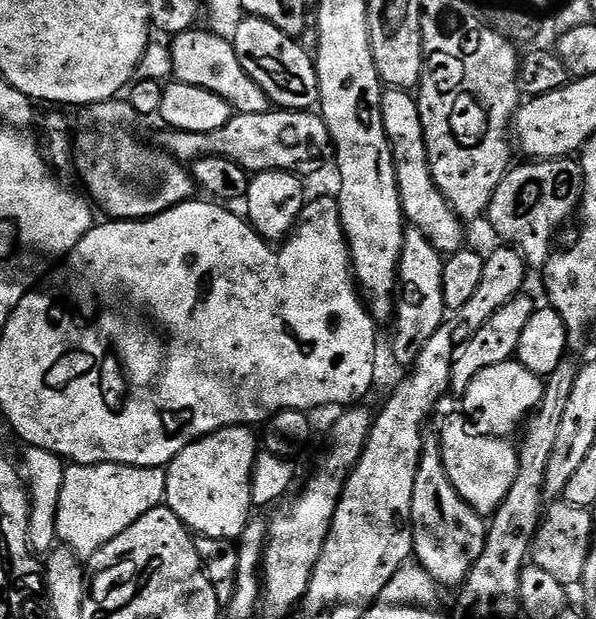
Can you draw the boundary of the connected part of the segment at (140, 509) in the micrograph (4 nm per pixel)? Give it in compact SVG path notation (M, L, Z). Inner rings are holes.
M82 463L65 470L59 514L64 514L77 556L100 555L114 537L126 533L138 517L161 506L170 491L170 475L164 467L139 467L133 463Z

